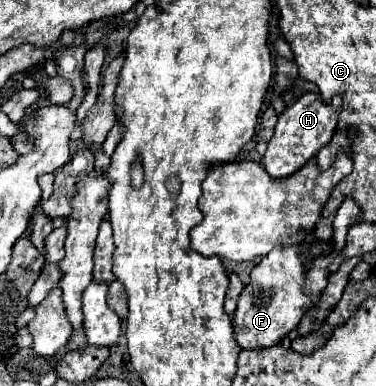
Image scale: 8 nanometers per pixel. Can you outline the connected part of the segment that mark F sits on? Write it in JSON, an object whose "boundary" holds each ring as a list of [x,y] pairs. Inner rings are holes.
{"boundary":[[[344,199],[340,205],[336,219],[334,219],[334,247],[330,255],[318,255],[312,259],[310,267],[304,267],[304,259],[300,257],[300,245],[292,247],[274,247],[270,255],[262,259],[258,267],[250,273],[250,283],[244,287],[242,295],[238,297],[238,305],[232,317],[234,339],[242,349],[262,349],[278,345],[282,339],[288,337],[292,329],[298,327],[304,313],[314,307],[318,295],[324,291],[328,283],[328,265],[346,245],[346,231],[352,223],[360,217],[360,207],[352,199]]]}

